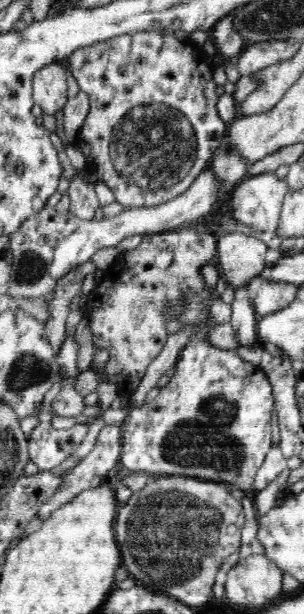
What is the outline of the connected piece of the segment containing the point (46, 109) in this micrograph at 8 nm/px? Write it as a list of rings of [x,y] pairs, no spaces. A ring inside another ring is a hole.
[[[51,64],[38,69],[32,80],[32,98],[44,113],[54,115],[67,103],[67,69],[64,64]]]

